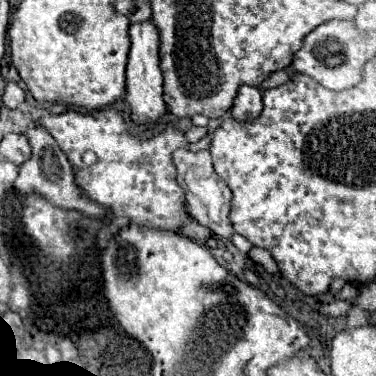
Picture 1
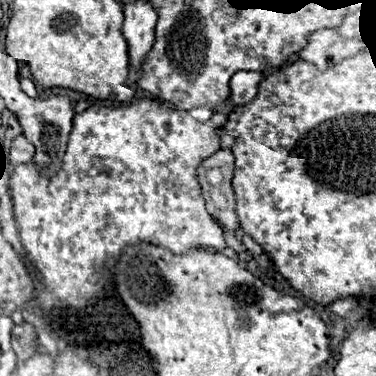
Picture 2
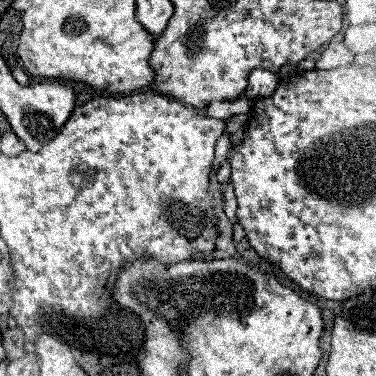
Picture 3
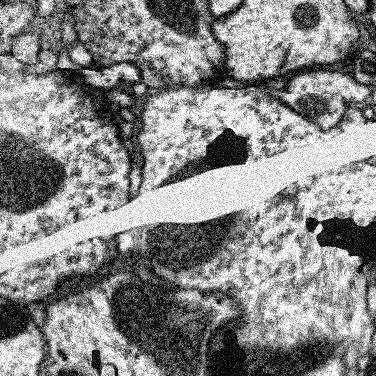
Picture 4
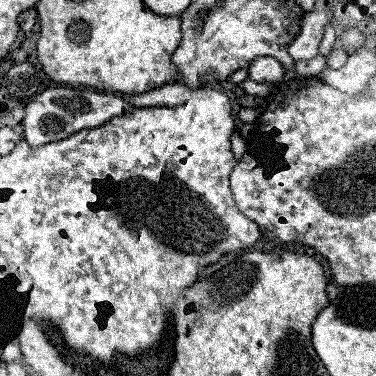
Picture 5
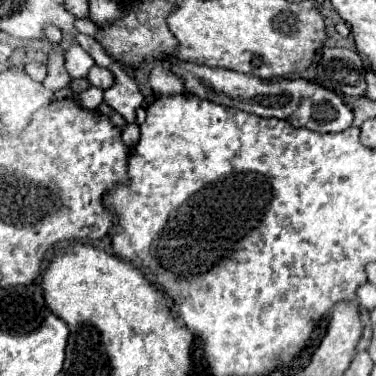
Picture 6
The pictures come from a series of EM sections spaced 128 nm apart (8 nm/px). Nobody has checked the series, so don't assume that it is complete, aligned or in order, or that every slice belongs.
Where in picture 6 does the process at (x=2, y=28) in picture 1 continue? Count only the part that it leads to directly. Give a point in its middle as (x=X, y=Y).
(x=303, y=104)

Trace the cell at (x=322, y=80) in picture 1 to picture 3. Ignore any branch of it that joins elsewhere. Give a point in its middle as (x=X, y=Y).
(x=336, y=55)

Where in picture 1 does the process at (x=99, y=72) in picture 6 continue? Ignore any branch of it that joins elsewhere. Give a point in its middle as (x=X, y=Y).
(x=248, y=106)

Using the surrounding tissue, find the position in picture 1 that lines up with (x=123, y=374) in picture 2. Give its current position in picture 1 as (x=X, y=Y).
(x=114, y=371)

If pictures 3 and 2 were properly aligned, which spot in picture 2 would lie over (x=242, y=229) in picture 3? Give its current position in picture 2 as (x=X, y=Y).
(x=251, y=232)

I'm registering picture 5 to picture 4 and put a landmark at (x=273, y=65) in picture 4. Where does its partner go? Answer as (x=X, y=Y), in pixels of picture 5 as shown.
(x=108, y=78)

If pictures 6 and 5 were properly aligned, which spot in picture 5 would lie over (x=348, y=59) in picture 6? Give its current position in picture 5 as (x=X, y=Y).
(x=25, y=66)

